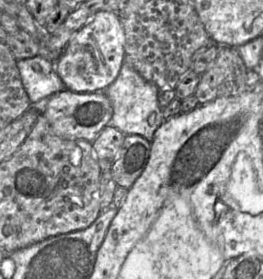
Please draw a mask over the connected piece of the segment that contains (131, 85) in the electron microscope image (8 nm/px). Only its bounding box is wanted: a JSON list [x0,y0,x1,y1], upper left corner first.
[104,61,164,142]

